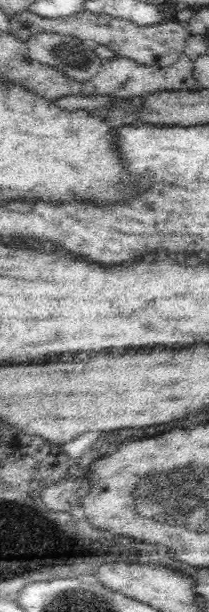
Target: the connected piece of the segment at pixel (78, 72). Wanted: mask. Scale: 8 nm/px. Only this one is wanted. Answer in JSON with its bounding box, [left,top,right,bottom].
[26,33,104,83]

